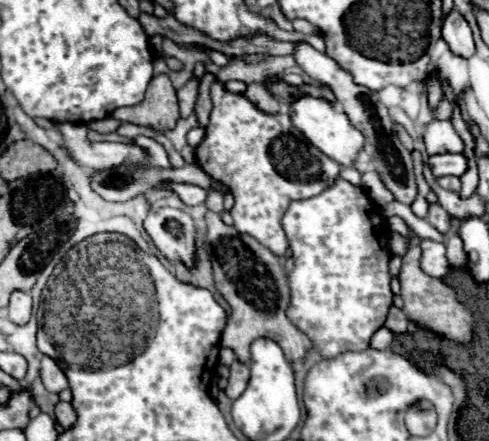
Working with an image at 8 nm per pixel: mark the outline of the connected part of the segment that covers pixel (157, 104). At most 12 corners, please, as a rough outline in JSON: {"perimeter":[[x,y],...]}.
{"perimeter":[[166,75],[150,81],[142,103],[112,117],[156,131],[180,119],[176,89]]}

